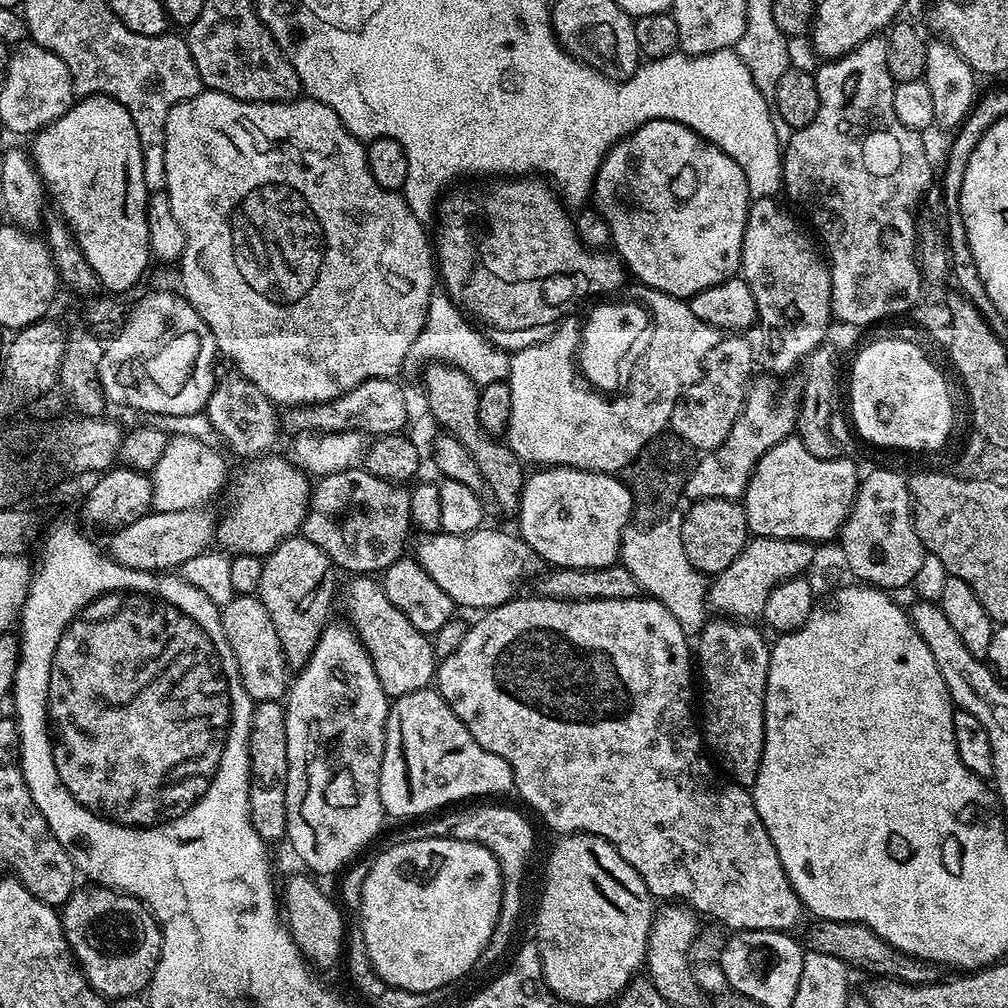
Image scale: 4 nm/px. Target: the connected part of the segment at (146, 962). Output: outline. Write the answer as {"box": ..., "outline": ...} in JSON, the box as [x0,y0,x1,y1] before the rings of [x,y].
{"box":[62,886,160,998],"outline":[[[103,886],[77,887],[62,908],[64,933],[76,962],[95,992],[105,998],[132,996],[148,987],[160,960],[160,925],[137,896]]]}

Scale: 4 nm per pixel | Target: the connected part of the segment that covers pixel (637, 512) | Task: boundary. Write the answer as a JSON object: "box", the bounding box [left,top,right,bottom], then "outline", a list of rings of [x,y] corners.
{"box":[622,434,694,526],"outline":[[[661,434],[652,439],[624,469],[622,479],[632,495],[632,514],[640,526],[656,524],[671,517],[694,467],[694,450],[681,436]]]}

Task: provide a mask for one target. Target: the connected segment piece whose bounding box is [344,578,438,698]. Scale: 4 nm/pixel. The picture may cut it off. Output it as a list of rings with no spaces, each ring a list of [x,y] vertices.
[[[352,578],[348,584],[348,593],[344,596],[344,608],[348,611],[347,619],[360,638],[360,643],[368,651],[378,682],[390,698],[405,696],[427,688],[433,683],[438,657],[432,650],[432,641],[425,633],[410,626],[410,618],[386,598],[383,587],[372,578]]]

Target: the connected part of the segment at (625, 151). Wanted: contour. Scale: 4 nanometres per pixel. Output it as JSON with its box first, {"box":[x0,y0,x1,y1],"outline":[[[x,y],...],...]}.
{"box":[590,120,750,298],"outline":[[[652,120],[649,124],[644,124],[636,131],[631,132],[623,140],[619,140],[604,155],[600,169],[596,172],[596,180],[592,183],[590,196],[593,201],[596,199],[596,203],[594,203],[596,212],[600,213],[609,224],[610,244],[613,249],[616,247],[614,249],[615,255],[619,257],[631,275],[633,272],[641,280],[641,285],[644,288],[654,288],[658,292],[665,292],[671,296],[691,298],[694,294],[698,294],[710,286],[721,284],[723,280],[733,279],[741,271],[740,255],[744,245],[744,231],[748,225],[750,207],[746,174],[742,174],[742,170],[738,166],[738,162],[734,162],[734,158],[730,158],[721,148],[714,146],[697,132],[690,131],[677,120]]]}

